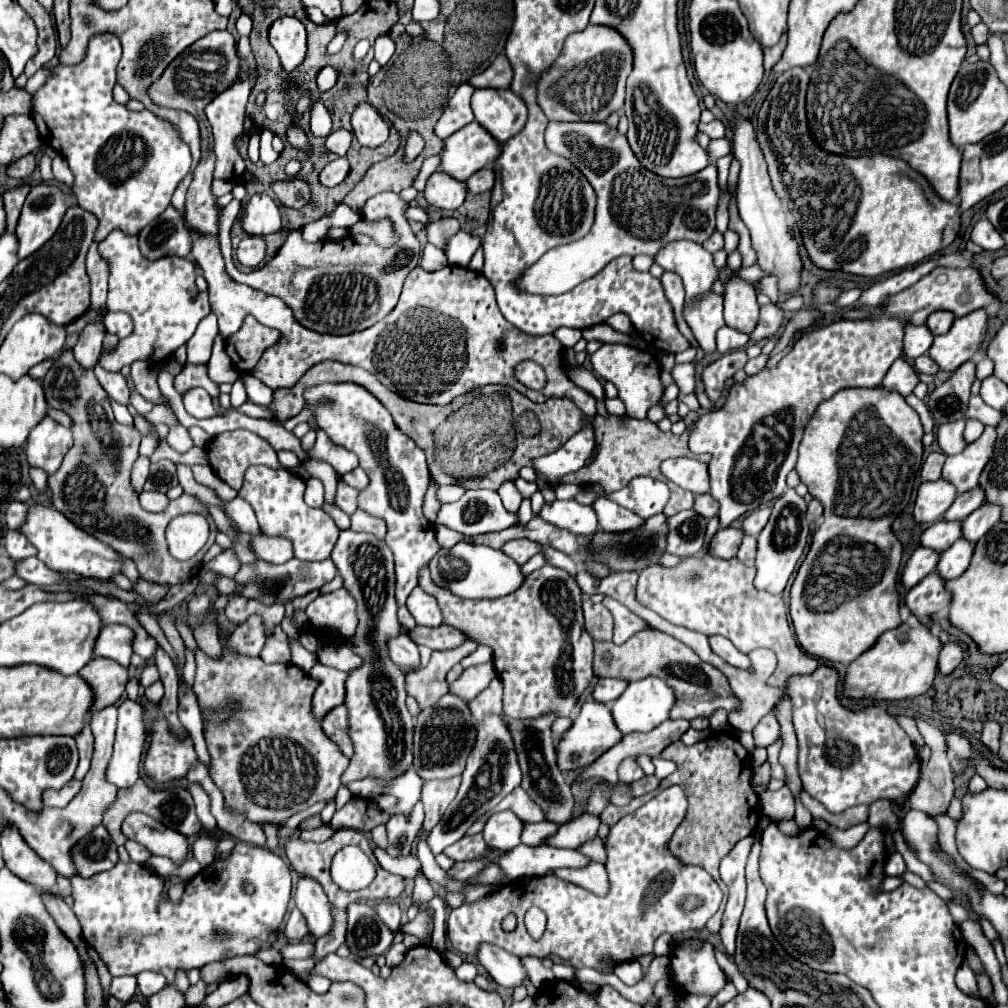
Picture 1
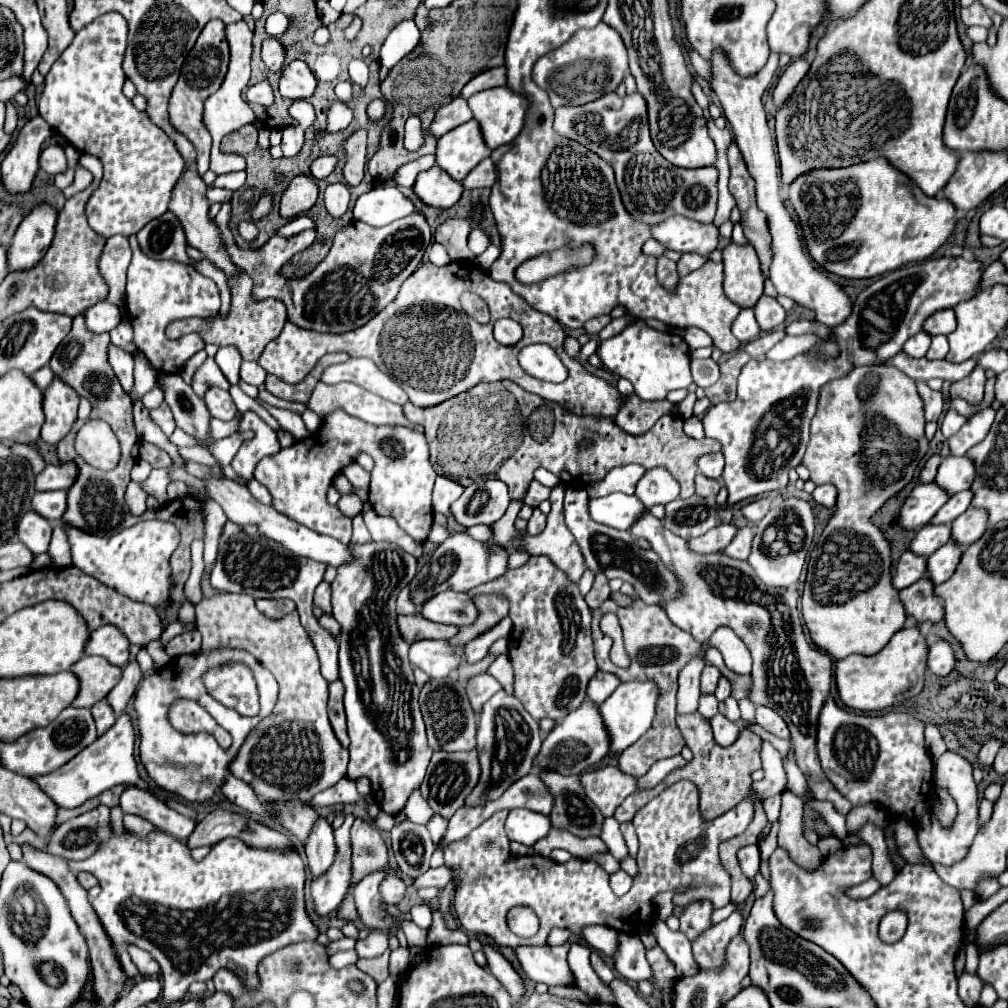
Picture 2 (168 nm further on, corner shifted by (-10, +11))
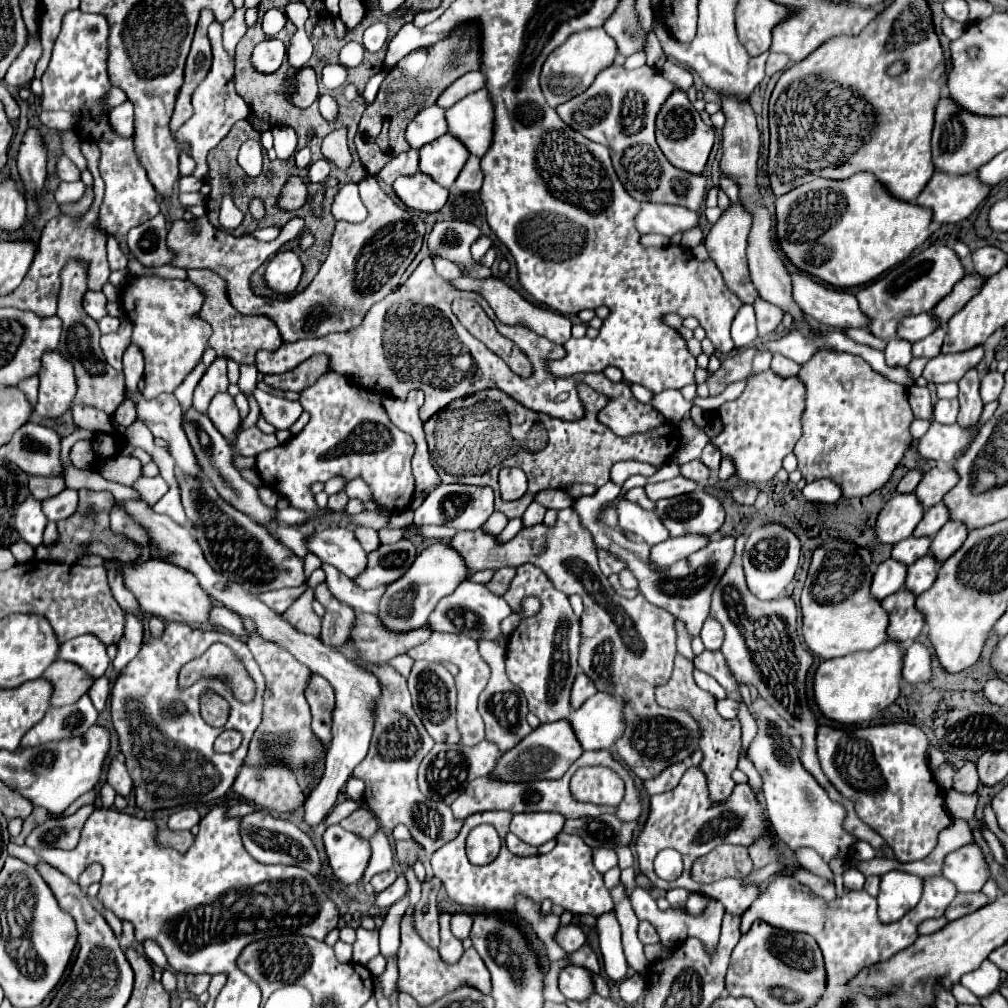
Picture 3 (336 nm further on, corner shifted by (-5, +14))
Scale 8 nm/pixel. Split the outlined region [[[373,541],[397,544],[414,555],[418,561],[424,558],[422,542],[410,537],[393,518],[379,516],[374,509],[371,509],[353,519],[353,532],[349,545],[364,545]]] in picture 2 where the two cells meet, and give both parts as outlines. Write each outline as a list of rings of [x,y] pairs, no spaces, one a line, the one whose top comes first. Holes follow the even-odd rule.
[[[371,509],[363,513],[363,520],[370,531],[372,541],[397,544],[409,554],[414,555],[418,561],[424,558],[423,543],[410,537],[393,518],[379,516],[374,509]]]
[[[360,513],[353,519],[353,532],[349,545],[364,545],[372,542],[370,531],[363,520],[363,513]]]

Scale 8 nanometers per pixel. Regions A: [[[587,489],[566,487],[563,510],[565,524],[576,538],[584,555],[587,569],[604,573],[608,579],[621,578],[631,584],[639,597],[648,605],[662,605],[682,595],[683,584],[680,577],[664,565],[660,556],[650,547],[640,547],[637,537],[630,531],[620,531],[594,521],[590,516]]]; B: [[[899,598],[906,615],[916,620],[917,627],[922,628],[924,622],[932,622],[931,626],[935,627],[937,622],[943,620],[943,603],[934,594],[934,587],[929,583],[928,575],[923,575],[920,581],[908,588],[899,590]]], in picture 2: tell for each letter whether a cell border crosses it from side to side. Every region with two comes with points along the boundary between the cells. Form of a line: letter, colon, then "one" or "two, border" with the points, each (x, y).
A: one
B: one

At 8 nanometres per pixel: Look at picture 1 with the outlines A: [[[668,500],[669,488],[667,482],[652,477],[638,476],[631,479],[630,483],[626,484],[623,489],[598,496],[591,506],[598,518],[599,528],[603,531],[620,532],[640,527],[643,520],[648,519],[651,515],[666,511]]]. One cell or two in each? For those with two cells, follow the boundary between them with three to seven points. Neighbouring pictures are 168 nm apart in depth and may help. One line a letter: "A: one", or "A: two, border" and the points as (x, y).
A: two, border (603, 496), (632, 510), (642, 520)

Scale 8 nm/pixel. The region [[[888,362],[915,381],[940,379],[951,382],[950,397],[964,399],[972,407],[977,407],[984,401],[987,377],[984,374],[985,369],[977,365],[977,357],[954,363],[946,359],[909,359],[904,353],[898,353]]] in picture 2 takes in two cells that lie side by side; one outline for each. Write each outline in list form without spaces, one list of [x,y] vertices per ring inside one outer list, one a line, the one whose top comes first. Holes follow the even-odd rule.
[[[898,353],[888,361],[908,378],[915,381],[929,381],[940,379],[951,383],[966,378],[977,365],[977,357],[969,358],[965,362],[954,363],[946,359],[928,360],[928,358],[909,359],[904,353]]]
[[[976,365],[974,371],[959,382],[951,384],[949,394],[951,398],[961,398],[972,407],[977,407],[984,401],[984,384],[986,384],[985,369]]]

